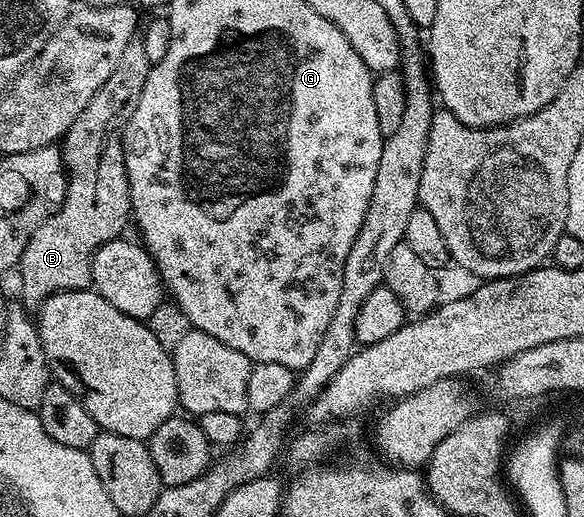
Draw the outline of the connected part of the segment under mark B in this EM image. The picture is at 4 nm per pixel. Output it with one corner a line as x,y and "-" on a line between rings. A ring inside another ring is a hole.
139,40
126,44
122,57
118,59
118,65
106,84
90,96
90,104
82,108
78,120
70,124
70,128
62,139
64,151
64,168
68,172
68,191
64,197
64,203
55,210
49,218
41,224
30,236
26,248
20,257
19,270
22,274
22,292
20,298
26,305
32,308
39,307
51,294
57,294
63,290
87,290
92,286
92,261
96,250
102,248
110,240
121,237
124,229
130,226
132,205
130,204
130,188
126,176
126,164
124,163
124,143
122,135
124,125
134,116
134,108
138,108
138,100
142,97
142,88
146,85
146,76
150,69
150,63
146,51
142,49

